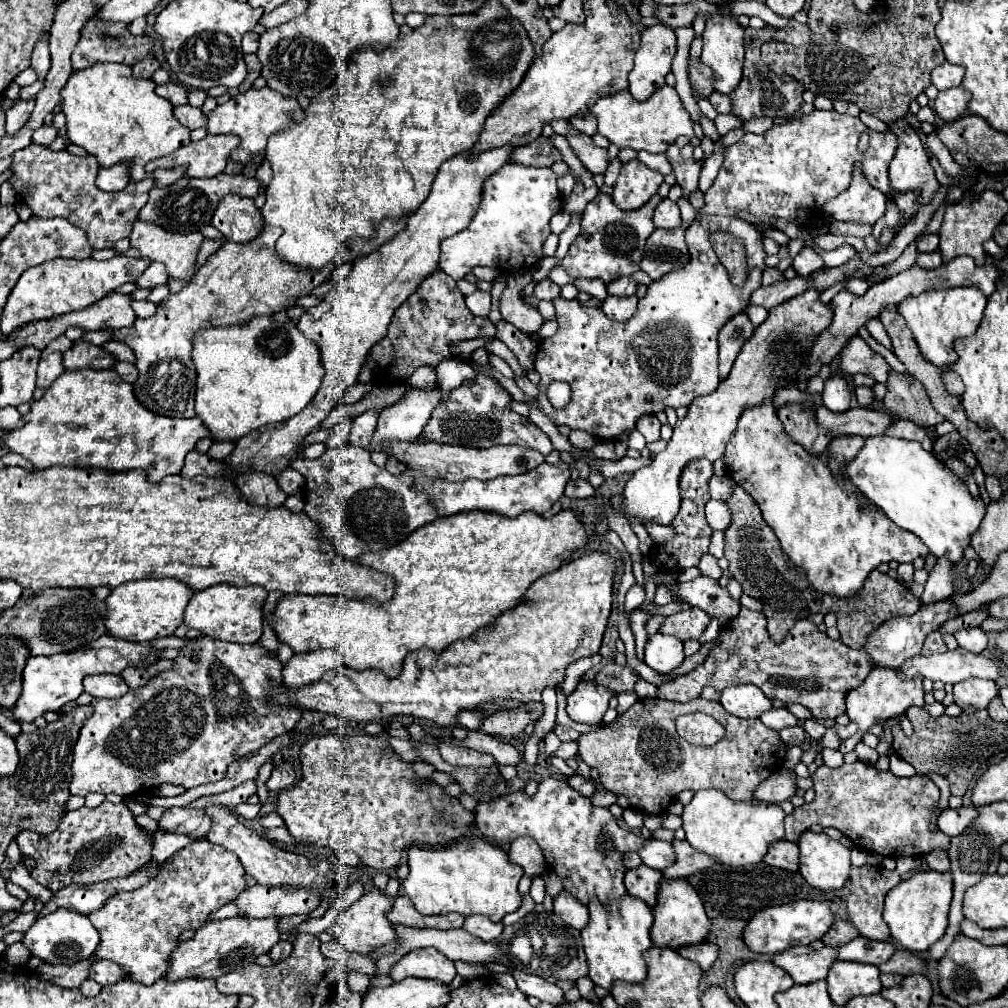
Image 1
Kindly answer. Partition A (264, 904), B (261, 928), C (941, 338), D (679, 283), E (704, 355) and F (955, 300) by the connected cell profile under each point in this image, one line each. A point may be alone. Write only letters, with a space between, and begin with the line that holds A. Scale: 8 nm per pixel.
A
B
C F
D E

